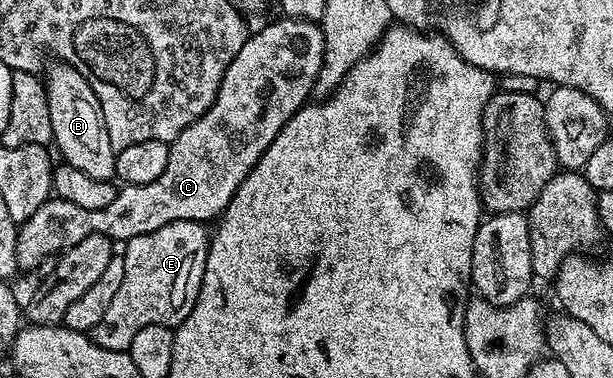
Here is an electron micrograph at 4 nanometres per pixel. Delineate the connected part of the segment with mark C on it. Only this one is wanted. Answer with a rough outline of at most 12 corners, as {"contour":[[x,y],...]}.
{"contour":[[280,16],[228,65],[166,172],[106,208],[49,198],[19,269],[219,219],[313,97],[320,22]]}

